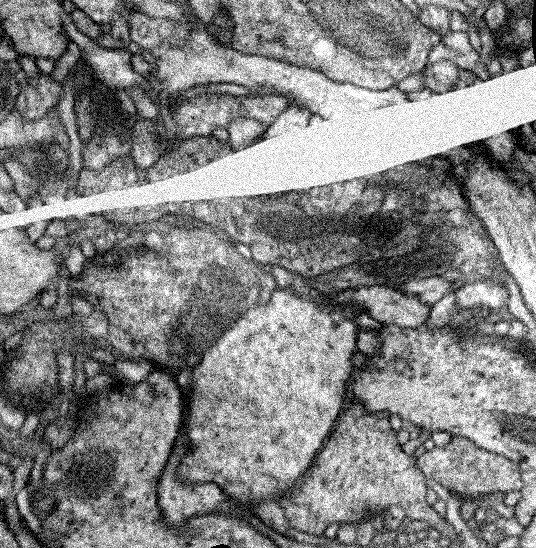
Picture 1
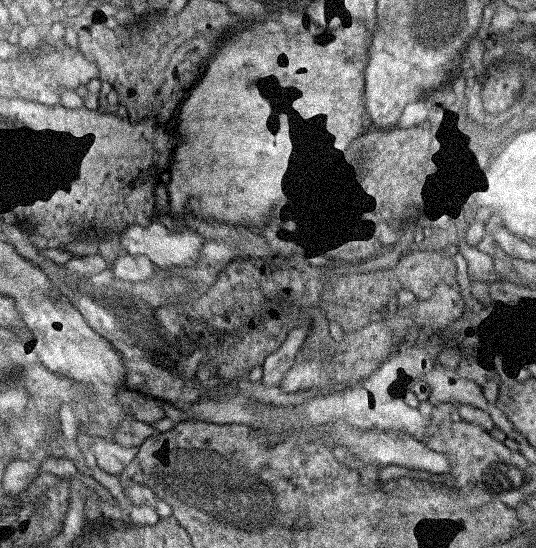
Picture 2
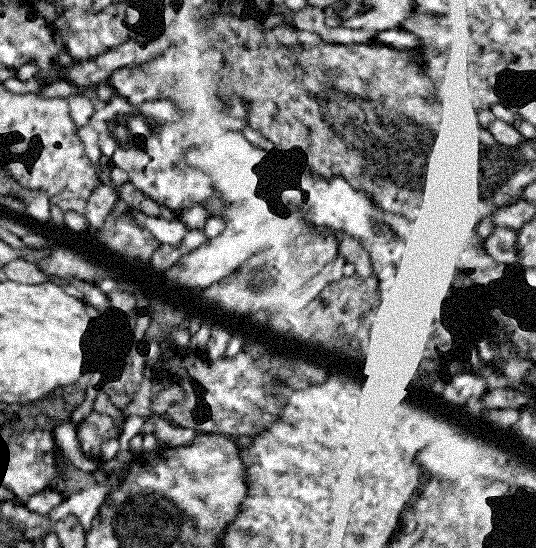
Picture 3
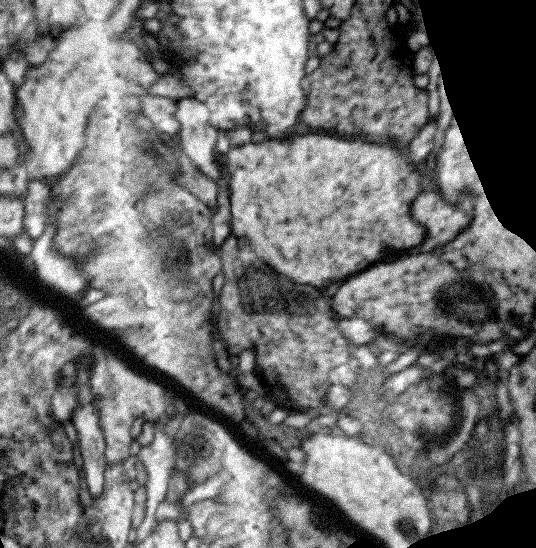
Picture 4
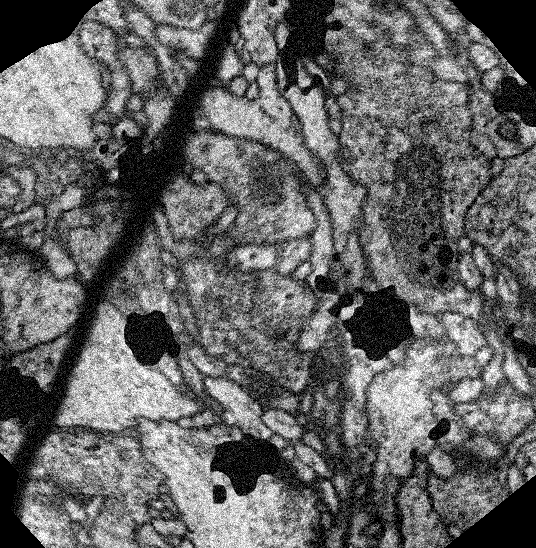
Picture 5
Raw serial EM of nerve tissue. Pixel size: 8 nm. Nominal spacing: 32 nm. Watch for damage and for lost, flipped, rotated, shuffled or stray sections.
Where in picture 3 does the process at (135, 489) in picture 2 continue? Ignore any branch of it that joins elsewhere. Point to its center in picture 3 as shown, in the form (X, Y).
(502, 132)

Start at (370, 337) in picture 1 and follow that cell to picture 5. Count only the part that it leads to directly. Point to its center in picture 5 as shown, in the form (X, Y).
(209, 418)

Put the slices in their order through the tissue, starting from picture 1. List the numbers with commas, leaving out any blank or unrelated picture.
1, 4, 2, 5, 3

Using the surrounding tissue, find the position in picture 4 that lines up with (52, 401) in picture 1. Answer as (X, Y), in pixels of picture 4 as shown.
(439, 371)

